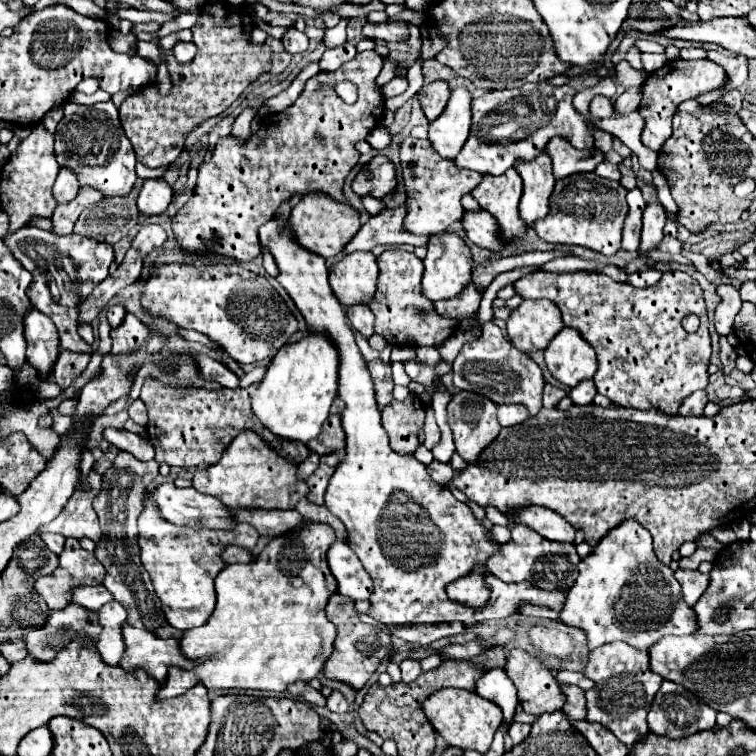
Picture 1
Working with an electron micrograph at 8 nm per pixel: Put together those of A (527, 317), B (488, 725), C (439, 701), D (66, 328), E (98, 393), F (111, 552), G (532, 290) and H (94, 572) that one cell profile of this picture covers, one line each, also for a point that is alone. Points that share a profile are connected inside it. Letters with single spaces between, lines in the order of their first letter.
A
B C
D
E
F
G
H

